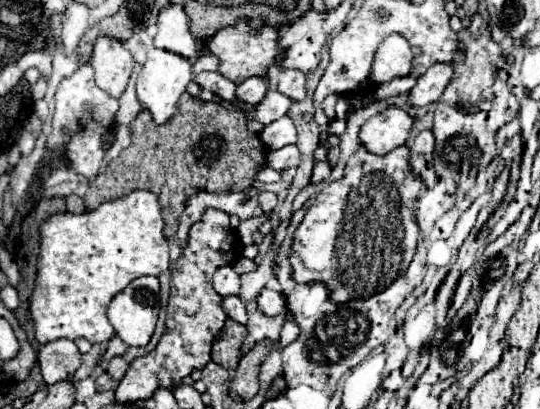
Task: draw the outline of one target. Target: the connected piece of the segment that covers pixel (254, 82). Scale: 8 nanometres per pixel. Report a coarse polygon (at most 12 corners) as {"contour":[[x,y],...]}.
{"contour":[[267,76],[247,78],[237,86],[237,98],[259,104],[269,92]]}

